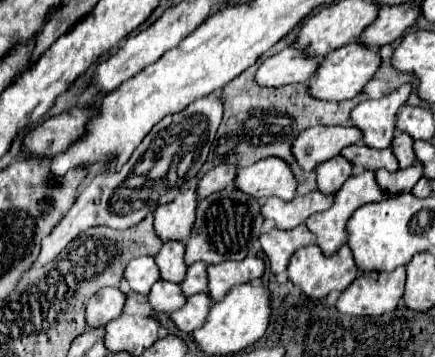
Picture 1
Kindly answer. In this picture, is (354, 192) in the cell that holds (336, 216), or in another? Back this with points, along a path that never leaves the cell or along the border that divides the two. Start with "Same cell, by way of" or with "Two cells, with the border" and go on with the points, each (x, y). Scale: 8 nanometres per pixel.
Same cell, by way of (346, 209)

